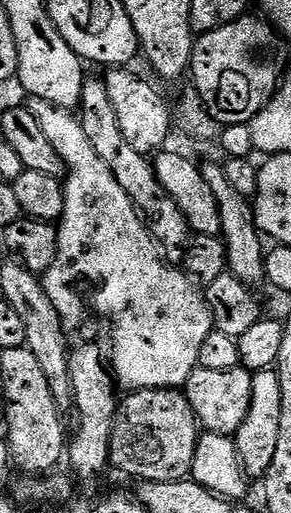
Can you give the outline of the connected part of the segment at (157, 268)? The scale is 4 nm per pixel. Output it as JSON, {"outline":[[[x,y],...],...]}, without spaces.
{"outline":[[[31,99],[28,107],[32,118],[36,118],[36,122],[40,122],[40,130],[44,130],[44,134],[48,137],[48,142],[52,142],[52,150],[56,150],[56,154],[60,154],[64,169],[64,214],[56,224],[58,249],[56,250],[56,258],[52,262],[52,266],[41,277],[44,290],[48,298],[52,300],[52,306],[56,308],[56,314],[60,316],[63,325],[67,329],[72,330],[72,328],[81,326],[82,315],[86,312],[86,304],[82,301],[81,284],[86,283],[90,287],[90,300],[94,303],[95,310],[102,316],[111,316],[114,319],[114,364],[112,360],[112,372],[116,377],[117,387],[119,389],[126,388],[125,391],[127,393],[152,390],[153,388],[181,389],[188,382],[188,378],[194,373],[195,368],[198,367],[200,346],[204,346],[204,338],[208,338],[208,334],[214,331],[214,319],[210,313],[209,306],[206,305],[205,295],[199,291],[194,281],[186,275],[181,267],[171,264],[163,256],[162,249],[158,246],[158,241],[154,239],[145,219],[140,215],[138,209],[134,207],[132,198],[124,190],[124,186],[120,186],[120,182],[116,182],[112,170],[108,170],[108,165],[104,163],[104,158],[100,158],[100,154],[96,154],[96,149],[92,147],[92,141],[88,139],[88,134],[84,134],[84,126],[81,119],[71,109],[61,108],[47,100]]]}

